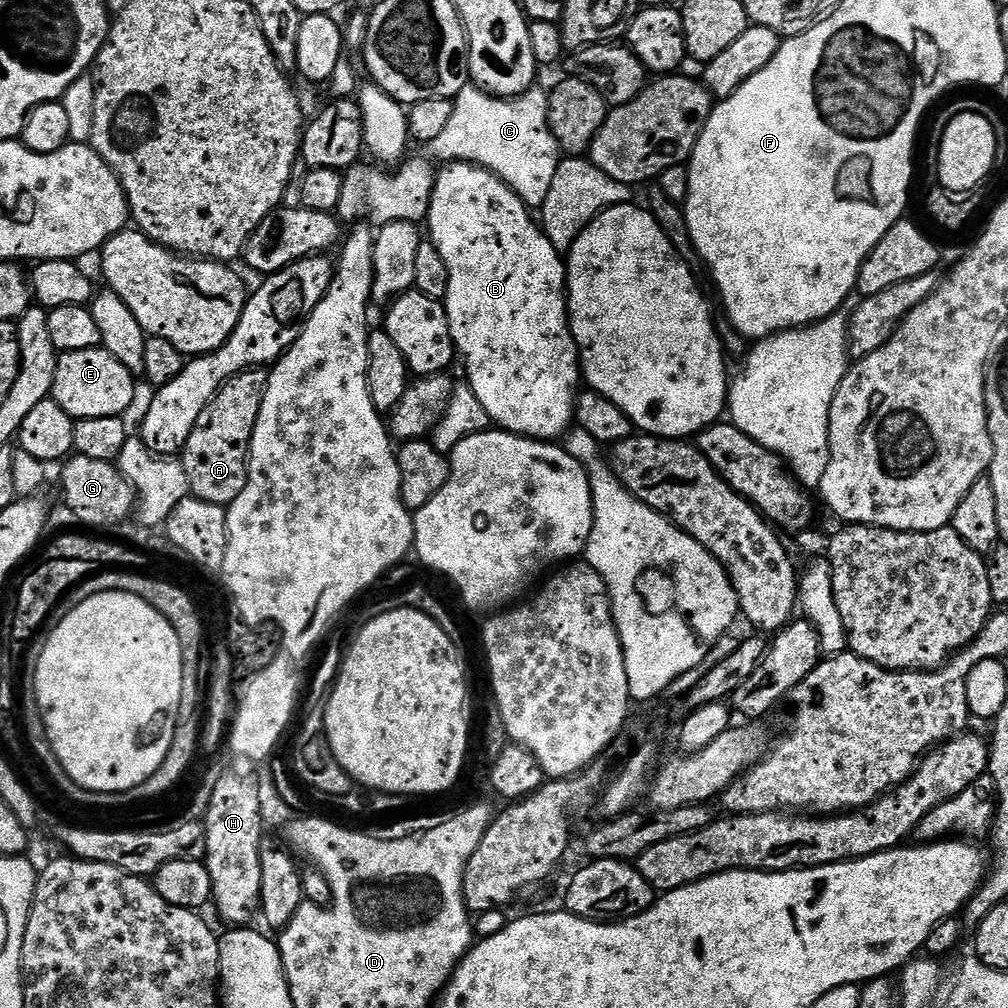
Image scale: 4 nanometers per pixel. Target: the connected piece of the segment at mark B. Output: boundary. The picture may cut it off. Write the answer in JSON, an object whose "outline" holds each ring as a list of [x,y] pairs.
{"outline":[[[452,162],[437,171],[432,201],[428,207],[426,227],[428,227],[429,233],[427,232],[427,235],[433,246],[438,250],[438,254],[442,254],[442,258],[446,262],[446,270],[450,270],[450,290],[442,303],[448,311],[450,334],[452,341],[456,343],[456,351],[462,360],[464,356],[464,368],[468,371],[466,383],[474,390],[474,394],[478,394],[478,402],[482,402],[482,410],[486,410],[489,421],[497,429],[513,432],[516,436],[527,436],[530,440],[559,441],[568,429],[573,427],[578,392],[572,387],[578,382],[581,383],[582,380],[580,353],[576,350],[572,330],[568,326],[565,257],[558,250],[554,250],[550,238],[544,233],[543,227],[534,219],[528,205],[523,204],[512,193],[510,186],[506,186],[506,182],[502,182],[493,172],[488,172],[485,168],[478,167],[477,164]]]}

